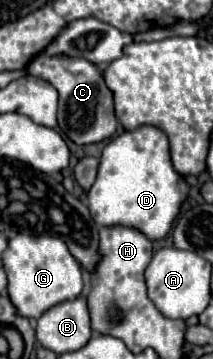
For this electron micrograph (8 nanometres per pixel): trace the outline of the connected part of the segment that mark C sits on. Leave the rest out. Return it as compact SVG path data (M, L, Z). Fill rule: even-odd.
M38 56L28 66L28 74L50 82L58 90L58 126L76 144L102 142L110 138L118 128L114 114L114 94L110 88L106 88L102 72L104 70L90 60L70 56Z

